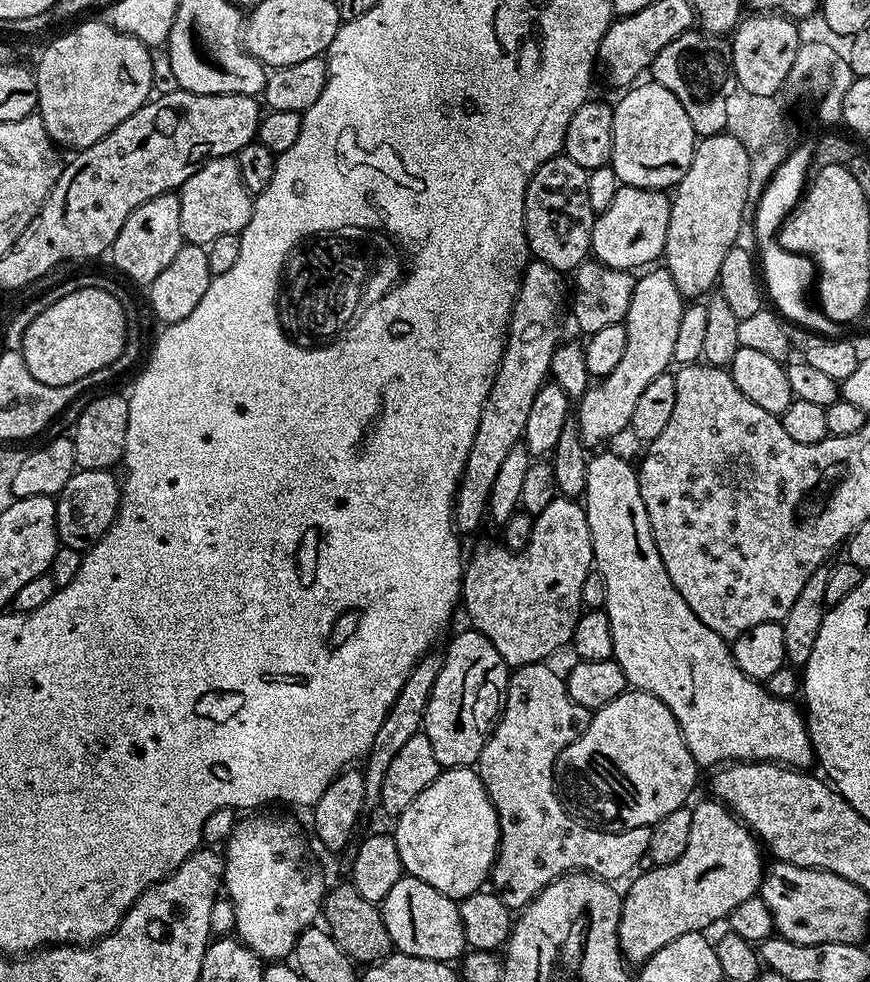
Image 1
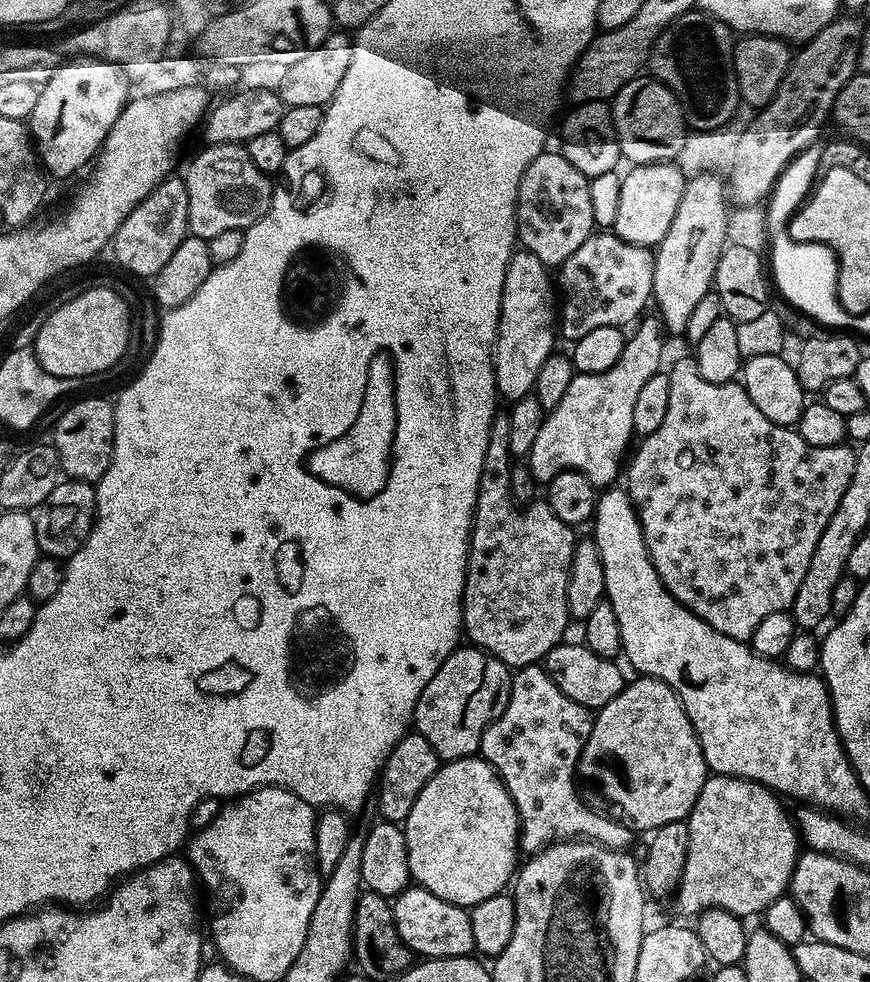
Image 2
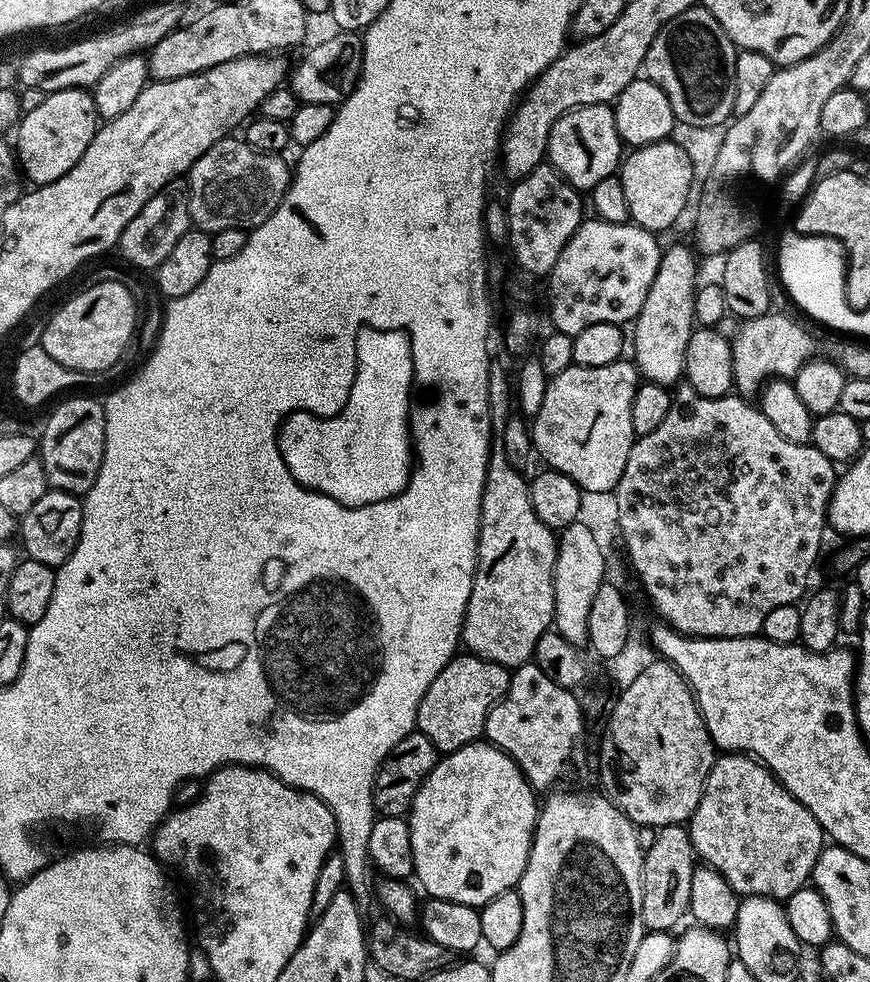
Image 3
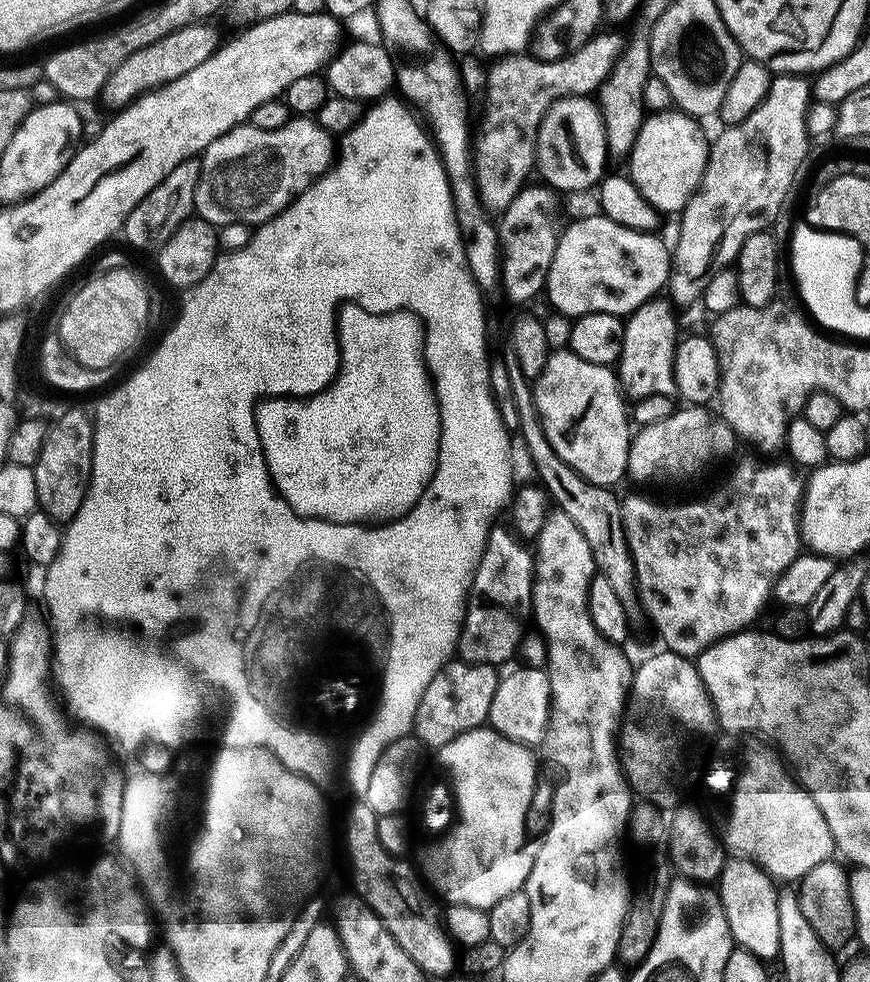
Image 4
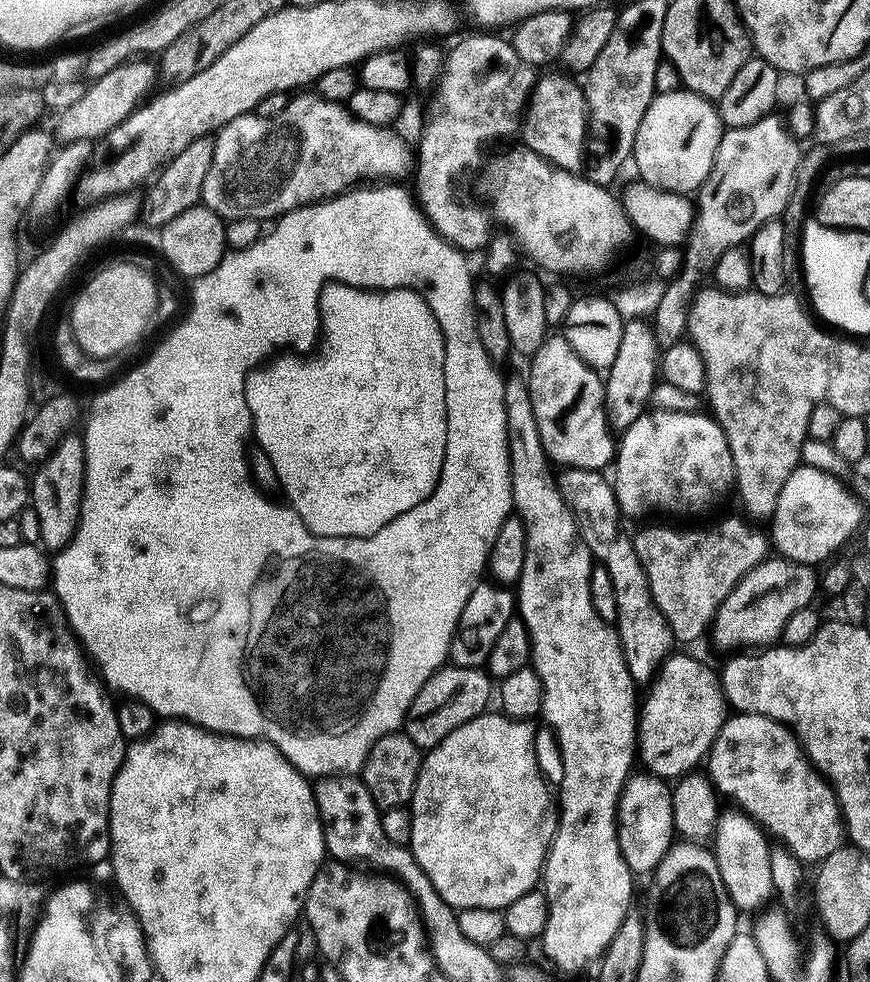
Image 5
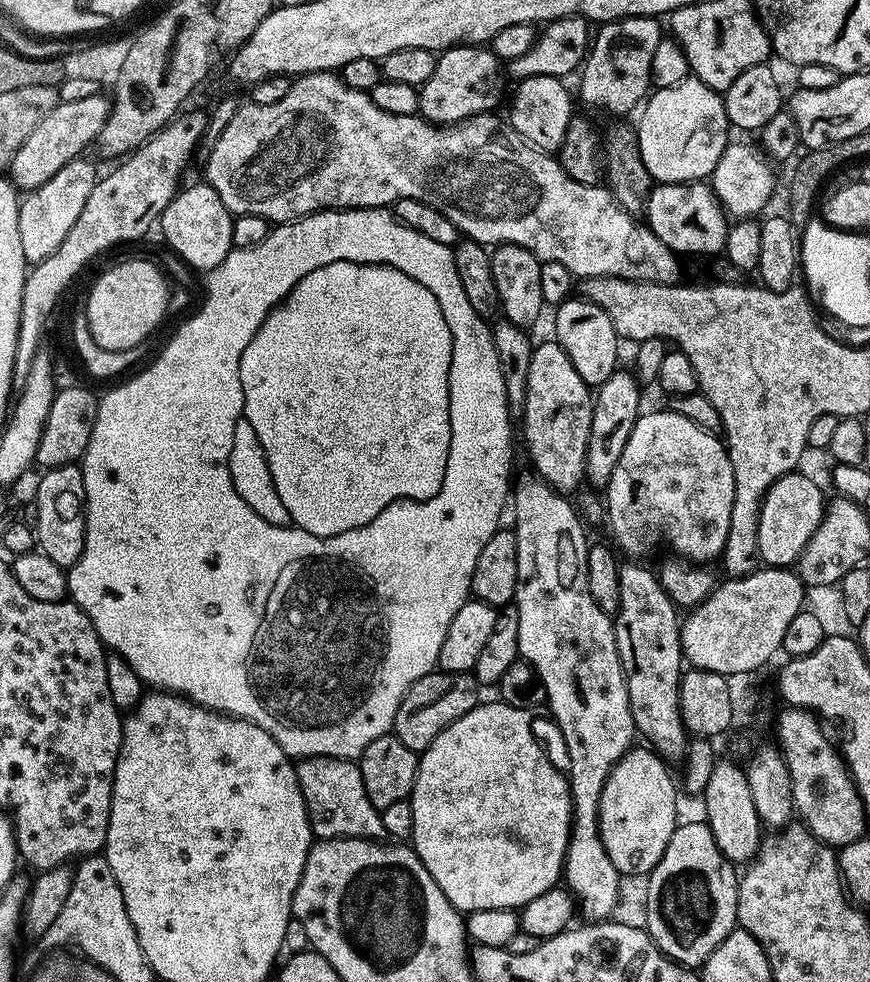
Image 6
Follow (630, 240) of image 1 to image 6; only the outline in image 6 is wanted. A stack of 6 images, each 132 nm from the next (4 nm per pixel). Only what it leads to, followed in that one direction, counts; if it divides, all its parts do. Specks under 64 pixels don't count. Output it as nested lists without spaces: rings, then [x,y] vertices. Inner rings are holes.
[[[689,78],[678,82],[678,86],[656,88],[647,97],[643,108],[644,113],[635,130],[642,162],[653,181],[687,184],[711,177],[714,166],[718,166],[718,158],[722,158],[730,143],[730,125],[723,95],[701,80]]]

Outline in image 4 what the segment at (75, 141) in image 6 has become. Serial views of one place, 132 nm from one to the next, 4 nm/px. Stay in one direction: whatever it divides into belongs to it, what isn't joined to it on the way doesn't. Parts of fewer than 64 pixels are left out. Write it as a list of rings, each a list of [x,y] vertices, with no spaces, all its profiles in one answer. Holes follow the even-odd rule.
[[[208,22],[187,24],[184,28],[166,34],[166,38],[150,42],[150,46],[144,46],[142,50],[130,54],[130,58],[126,58],[126,62],[122,62],[122,66],[118,66],[114,74],[110,74],[104,84],[103,97],[107,97],[115,106],[127,106],[145,92],[162,88],[182,78],[182,74],[190,74],[194,66],[202,66],[202,62],[213,56],[222,43],[222,37],[210,25]]]

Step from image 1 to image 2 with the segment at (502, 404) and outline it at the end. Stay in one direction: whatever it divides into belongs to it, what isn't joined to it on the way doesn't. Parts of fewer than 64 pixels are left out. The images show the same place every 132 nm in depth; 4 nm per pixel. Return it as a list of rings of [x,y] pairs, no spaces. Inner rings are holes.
[[[523,250],[513,251],[506,266],[506,278],[502,280],[502,302],[496,327],[496,347],[492,353],[492,373],[496,375],[496,390],[505,401],[520,400],[535,389],[538,370],[542,362],[554,355],[552,348],[558,341],[558,292],[549,265],[543,264],[534,254]]]

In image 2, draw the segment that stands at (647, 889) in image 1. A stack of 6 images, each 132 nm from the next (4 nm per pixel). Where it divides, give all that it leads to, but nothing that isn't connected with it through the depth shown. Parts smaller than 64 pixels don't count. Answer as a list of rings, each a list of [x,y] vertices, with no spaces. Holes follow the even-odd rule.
[[[715,774],[709,775],[704,781],[702,790],[698,794],[698,798],[694,802],[692,812],[688,815],[688,853],[686,854],[686,866],[682,870],[682,878],[680,885],[677,886],[674,893],[674,901],[676,900],[676,908],[684,916],[695,918],[701,912],[708,908],[721,908],[730,914],[741,918],[749,918],[748,916],[759,917],[770,906],[770,902],[774,902],[779,896],[785,895],[789,891],[792,883],[792,871],[796,865],[796,858],[802,851],[802,841],[798,835],[798,829],[794,823],[793,817],[784,810],[781,797],[765,784],[759,784],[753,780],[743,780],[737,776],[718,776]]]

